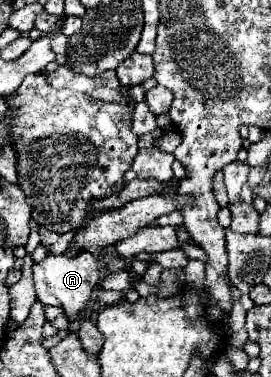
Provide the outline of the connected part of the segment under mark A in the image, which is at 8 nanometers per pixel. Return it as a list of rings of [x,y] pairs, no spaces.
[[[64,252],[64,256],[46,256],[42,262],[32,266],[32,272],[36,298],[46,306],[60,306],[70,324],[76,322],[82,310],[86,310],[86,306],[94,300],[94,292],[102,280],[100,262],[92,258],[90,252],[80,252],[76,256],[68,256],[68,252]]]

